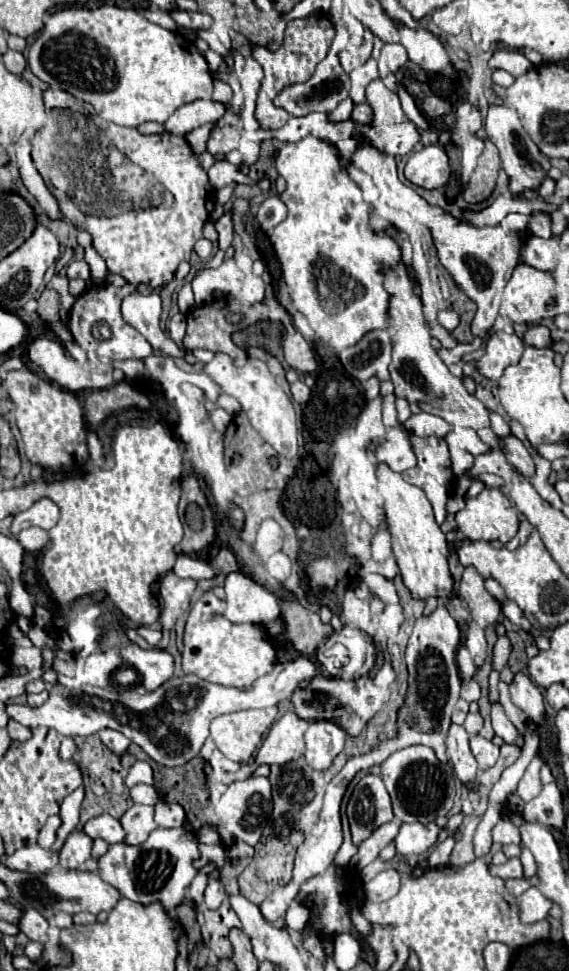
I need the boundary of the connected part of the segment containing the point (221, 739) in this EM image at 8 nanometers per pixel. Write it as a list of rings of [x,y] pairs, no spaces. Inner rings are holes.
[[[276,709],[240,711],[216,717],[210,725],[210,737],[216,747],[232,761],[248,761],[264,733],[276,719]]]

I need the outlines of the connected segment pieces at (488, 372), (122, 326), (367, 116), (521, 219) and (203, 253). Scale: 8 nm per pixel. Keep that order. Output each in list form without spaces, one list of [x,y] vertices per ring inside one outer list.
[[[496,331],[488,339],[484,357],[478,359],[478,371],[488,379],[498,381],[506,367],[516,365],[520,361],[522,353],[524,353],[524,343],[518,335]]]
[[[108,283],[108,285],[92,285],[92,289],[88,289],[80,297],[76,297],[76,303],[70,309],[68,327],[70,327],[76,343],[86,351],[88,359],[106,357],[106,359],[124,361],[124,359],[144,359],[144,357],[152,355],[150,343],[132,325],[128,325],[120,313],[122,297],[126,297],[128,293],[134,293],[134,291],[136,291],[134,285],[114,287]]]
[[[368,103],[356,105],[354,111],[352,111],[352,119],[360,125],[370,125],[372,123],[372,107]]]
[[[510,213],[500,225],[510,231],[510,233],[524,233],[526,227],[528,227],[528,221],[530,221],[530,215],[518,215],[518,213]]]
[[[200,239],[196,245],[194,245],[194,251],[198,253],[198,257],[204,261],[208,257],[212,257],[212,251],[214,251],[214,245],[208,241],[208,239]]]

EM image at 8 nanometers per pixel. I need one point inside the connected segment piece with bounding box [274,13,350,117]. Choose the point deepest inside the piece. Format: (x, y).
(330, 84)

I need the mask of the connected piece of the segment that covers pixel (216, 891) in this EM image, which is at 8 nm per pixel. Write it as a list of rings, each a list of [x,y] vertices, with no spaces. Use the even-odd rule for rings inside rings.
[[[210,879],[208,887],[206,887],[206,893],[204,893],[204,905],[208,909],[218,909],[224,899],[226,899],[226,891],[224,891],[222,881],[220,879]]]

